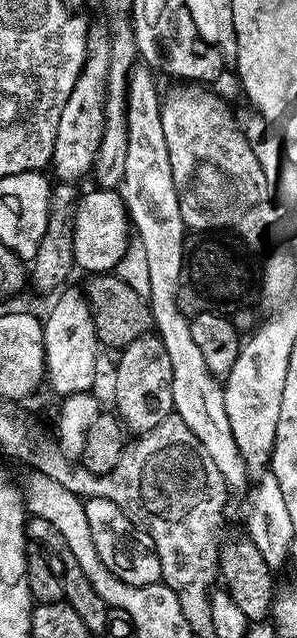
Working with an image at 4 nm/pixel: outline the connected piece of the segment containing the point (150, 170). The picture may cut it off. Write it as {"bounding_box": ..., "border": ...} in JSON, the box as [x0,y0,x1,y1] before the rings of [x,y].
{"bounding_box":[120,65,248,488],"border":[[[136,65],[130,70],[130,80],[126,83],[126,120],[128,121],[128,147],[124,153],[124,177],[120,194],[126,211],[130,215],[130,222],[136,232],[137,242],[142,243],[144,257],[147,258],[149,288],[151,295],[148,300],[150,305],[150,321],[157,337],[163,342],[168,351],[169,360],[172,361],[172,401],[174,402],[173,414],[178,415],[184,425],[200,441],[204,453],[212,457],[213,464],[220,471],[220,477],[224,477],[227,488],[242,487],[246,483],[248,468],[242,454],[236,449],[236,443],[232,437],[232,427],[228,425],[228,413],[224,409],[224,397],[222,396],[223,384],[211,374],[208,365],[204,365],[204,355],[196,346],[192,338],[190,319],[182,312],[176,301],[176,293],[180,285],[180,273],[186,251],[186,235],[188,228],[184,225],[184,217],[180,217],[180,203],[176,197],[176,185],[172,181],[172,163],[168,161],[168,144],[164,142],[164,121],[162,120],[162,104],[160,91],[154,81],[154,75],[146,65]]]}

